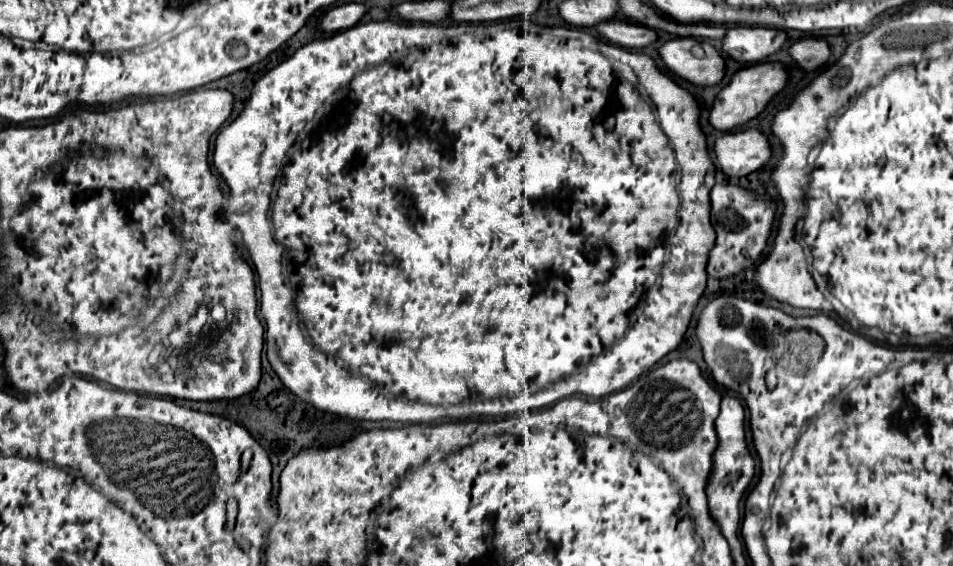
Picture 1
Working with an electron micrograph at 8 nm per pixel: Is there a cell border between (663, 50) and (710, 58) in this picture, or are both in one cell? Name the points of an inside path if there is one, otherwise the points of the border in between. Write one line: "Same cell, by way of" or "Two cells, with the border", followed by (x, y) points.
Same cell, by way of (683, 67)

